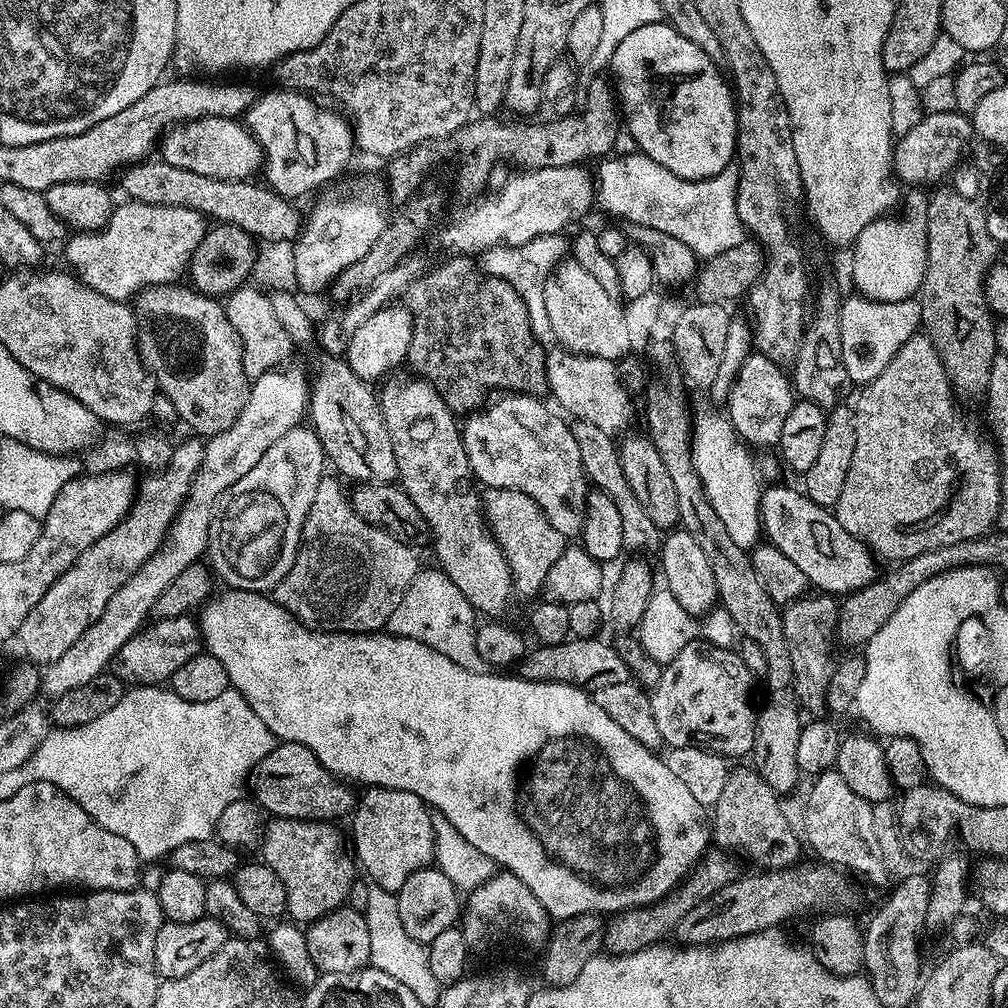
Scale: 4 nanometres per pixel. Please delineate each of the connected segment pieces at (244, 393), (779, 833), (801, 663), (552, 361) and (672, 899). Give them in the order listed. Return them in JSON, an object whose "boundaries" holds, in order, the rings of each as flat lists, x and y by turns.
{"boundaries":[[[173,282,171,284,156,284,152,288,145,288,143,292,139,293,134,300,134,311,136,313,136,348,140,352,140,359,144,361,149,372,152,373,152,379,156,382,156,387,166,398,170,398,170,402,174,402,174,410,177,417,181,421,185,420,192,432,199,434,201,430,206,430,206,438,208,438,208,430,216,428,216,424,220,424,222,420,228,420,230,423,238,418,238,414,242,414,242,406,246,406,246,398,248,397,248,390,250,387,250,378,245,374,242,366,242,346,238,334,234,330,234,326,230,326,230,318,224,313,224,304,221,303,217,297,207,296,201,292,196,291,191,286,185,286,183,283]],[[753,767,731,769,718,802,712,805,714,814,711,815,710,824,715,845,744,854,764,870,795,865,800,858,798,856,802,842,790,826,778,800,779,795]],[[811,594,805,595,803,598,797,598,787,605,783,609,782,615,784,618,784,633,786,634,786,642,788,643,788,649,790,650,790,662,792,663,792,685,796,691,796,699,798,701,799,707,801,709,807,710,809,708,812,714,820,714,825,711,826,705,824,703,824,695,828,692,828,687,832,681,832,676,838,670,838,663,832,657,832,640,834,644,834,637,836,636,836,622,838,619,838,600,835,595,832,594,812,594,816,596,811,596]],[[563,350,555,351,549,351,544,362,548,379,547,391,552,392,553,398,561,404,559,407,569,417,603,425,604,415,616,416,619,412,631,410,632,404,628,401,629,393,622,390,620,379,617,376,617,365,613,361]],[[720,850,709,851,684,877,678,888,680,897,669,894,652,904,645,904,642,908,628,908,625,912,609,915,602,928,602,944,604,940,605,946,608,947,605,949,613,956,621,956,636,952,638,949,648,948,651,944,659,943,668,936,671,937,675,933,676,923,688,913,690,908,728,883,730,876,727,872,731,870,732,864,723,855,727,856]]]}

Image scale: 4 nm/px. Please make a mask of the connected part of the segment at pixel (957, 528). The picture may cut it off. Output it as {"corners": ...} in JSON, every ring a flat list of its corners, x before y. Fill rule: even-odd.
{"corners":[[913,334,890,358,886,370,878,374,869,384,863,385,859,389,860,397,856,400,856,412,854,408,854,423,852,429,856,437,854,438,854,456,850,466,846,470,846,482,842,482,842,492,838,494,838,500,834,505,834,515,838,522,846,530,850,530,852,536,858,537,864,544,872,549,873,553,881,561,903,562,919,552,932,552,942,546,950,546,959,540,975,540,977,536,983,536,993,527,992,523,997,523,1000,515,1000,454,997,445,991,439,979,440,976,432,964,421,962,413,956,409,957,397,952,391,952,383,948,381,948,375,944,369,942,358,938,350,932,344,932,337,927,334]]}

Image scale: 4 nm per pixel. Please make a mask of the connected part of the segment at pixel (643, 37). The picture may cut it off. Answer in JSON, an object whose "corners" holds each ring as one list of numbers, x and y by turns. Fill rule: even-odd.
{"corners":[[667,22,647,24,642,26,642,30,634,30,634,34,629,34,628,37,622,38,622,42,618,42,618,50,614,50,612,55,610,72,620,79,618,104,622,109,623,119,626,121,627,134,629,132,636,139,635,147,645,156,649,156,651,160,658,162,666,170,670,170,675,176,680,176,684,180,709,180,711,176,717,176,723,168,729,167,736,154,736,101,729,81,725,79,722,72,722,77,720,77,720,72,716,68,718,68,717,61,711,60,703,50,693,42,687,41,682,34,678,34]]}

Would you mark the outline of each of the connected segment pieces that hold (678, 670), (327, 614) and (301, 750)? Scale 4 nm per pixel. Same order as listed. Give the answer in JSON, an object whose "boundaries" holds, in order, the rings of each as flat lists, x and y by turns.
{"boundaries":[[[693,642,687,644,669,664,663,665,660,681,651,689,651,723,656,723,656,732,665,740,665,745,680,747,693,744,718,752,725,758,744,756,753,751,756,742,756,729,753,721,744,716,736,716,736,708,747,702,744,691,748,688,749,665,740,663,739,651,732,648,719,648,717,644]],[[326,474,318,482,314,502,304,523,303,543,296,554,294,566,290,566,286,578,282,578,274,592,281,601,287,602,286,607,293,616,307,618,309,621,316,620,312,622,317,629,329,632,375,632,387,625,394,608,401,602,402,596,415,578,418,571,416,556,408,549,411,547,405,541,391,536,383,528,373,528,365,522,353,510,349,493,346,488,344,492,339,482,341,483,332,474]],[[280,742,273,746,270,754,256,765,255,780,255,799,265,813,273,812,271,815,276,818,299,817,300,808,313,808,321,812,316,813,321,817,336,818,332,816,351,813,354,808,353,789,328,772,326,766,322,766,322,762,318,762,318,758,302,744]]]}

